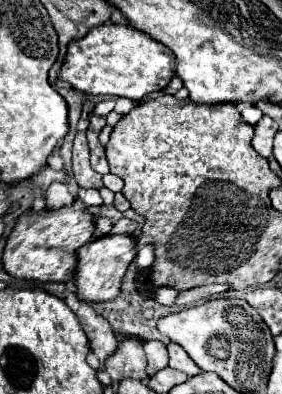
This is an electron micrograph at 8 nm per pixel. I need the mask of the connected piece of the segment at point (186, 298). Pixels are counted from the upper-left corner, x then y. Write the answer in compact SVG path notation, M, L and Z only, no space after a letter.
M209 285L209 287L195 287L195 289L189 289L189 291L183 291L177 295L177 299L173 301L171 307L185 307L185 305L193 305L201 299L207 299L211 295L217 295L217 293L223 293L227 291L225 285Z

